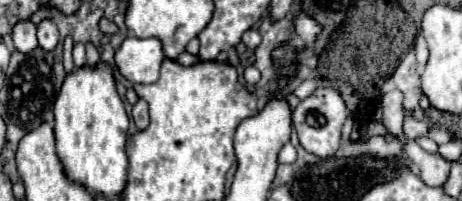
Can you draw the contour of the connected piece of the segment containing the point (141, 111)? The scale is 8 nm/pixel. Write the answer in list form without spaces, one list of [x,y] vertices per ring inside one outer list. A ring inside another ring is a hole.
[[[138,100],[134,106],[132,106],[132,118],[138,126],[138,130],[144,130],[150,122],[150,116],[148,116],[148,104],[144,100]]]

